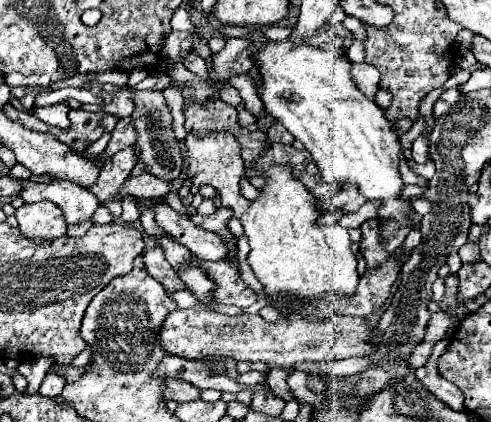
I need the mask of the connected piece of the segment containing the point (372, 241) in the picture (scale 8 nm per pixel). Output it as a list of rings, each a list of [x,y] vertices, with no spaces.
[[[376,218],[366,220],[360,226],[360,230],[362,230],[360,254],[364,256],[368,268],[378,268],[378,264],[384,264],[384,260],[388,260],[388,256],[394,254],[400,248],[400,244],[404,242],[404,238],[408,234],[408,228],[402,228],[402,230],[396,232],[394,238],[390,238],[386,244],[382,244],[380,236],[378,236],[378,222],[376,222]]]

